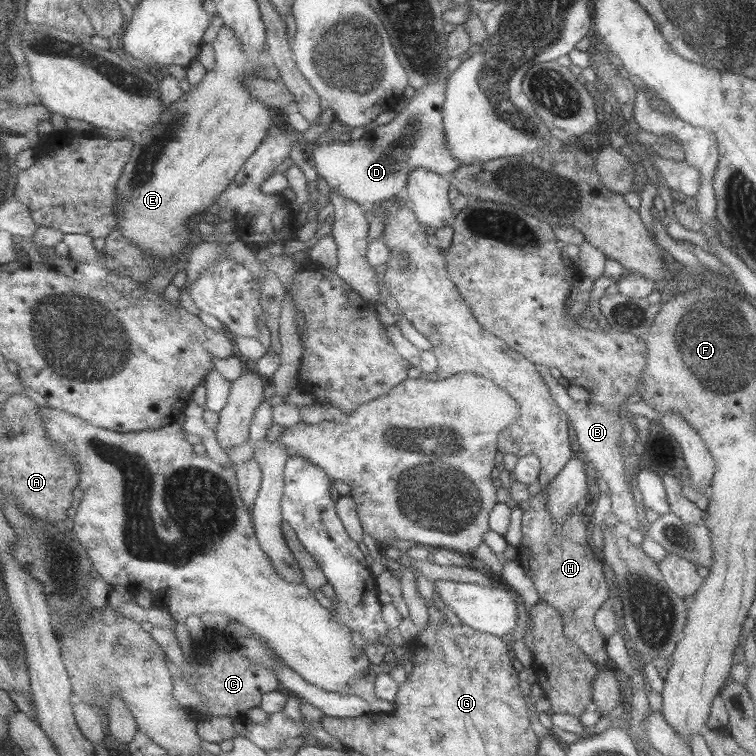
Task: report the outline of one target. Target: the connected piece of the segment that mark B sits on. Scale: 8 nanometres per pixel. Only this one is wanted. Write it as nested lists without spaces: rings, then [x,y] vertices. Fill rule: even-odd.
[[[542,370],[543,380],[547,383],[550,395],[563,413],[568,417],[579,445],[579,455],[583,460],[589,461],[599,478],[607,483],[610,491],[611,512],[616,516],[616,520],[629,526],[631,530],[639,531],[639,521],[637,520],[637,510],[632,493],[627,488],[627,482],[623,478],[624,466],[621,460],[621,453],[617,448],[617,443],[621,438],[621,414],[609,414],[604,406],[587,401],[575,401],[567,395],[566,388],[559,385],[556,378],[551,377],[549,372]]]

